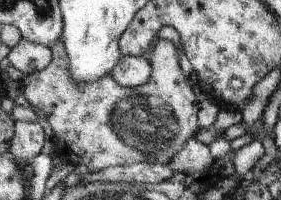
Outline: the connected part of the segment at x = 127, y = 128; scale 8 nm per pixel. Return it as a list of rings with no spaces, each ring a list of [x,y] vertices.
[[[167,33],[165,35],[160,35],[154,42],[154,47],[150,50],[151,53],[148,53],[149,63],[151,65],[151,74],[150,74],[150,83],[145,83],[143,86],[135,87],[135,88],[125,88],[120,87],[118,83],[114,81],[111,75],[106,75],[106,77],[102,77],[102,79],[98,79],[94,83],[86,83],[86,85],[82,85],[82,83],[78,83],[77,80],[74,80],[73,75],[70,72],[70,59],[69,53],[66,52],[65,44],[62,39],[58,39],[58,41],[51,46],[52,50],[52,63],[43,69],[42,71],[36,71],[36,73],[31,73],[27,75],[24,80],[20,81],[20,85],[22,89],[24,89],[24,97],[27,99],[28,103],[30,103],[31,107],[34,110],[43,111],[47,117],[48,123],[50,123],[52,127],[53,133],[53,145],[54,145],[54,153],[57,157],[61,158],[64,161],[69,161],[76,164],[85,164],[86,167],[90,168],[93,172],[96,171],[106,171],[108,167],[114,167],[118,164],[134,164],[134,163],[154,163],[154,164],[162,164],[166,166],[166,163],[169,163],[170,159],[174,157],[174,155],[179,152],[182,147],[186,147],[186,143],[189,142],[190,138],[194,138],[198,135],[199,131],[202,131],[202,127],[197,119],[197,113],[200,109],[200,103],[198,103],[196,99],[196,86],[188,79],[179,63],[179,42],[177,37]]]

